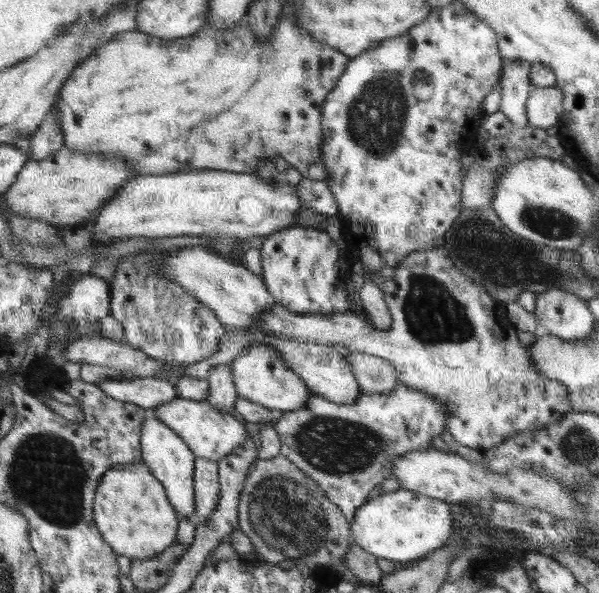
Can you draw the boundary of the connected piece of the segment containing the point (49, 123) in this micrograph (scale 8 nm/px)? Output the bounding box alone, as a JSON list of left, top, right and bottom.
[28,103,64,162]

